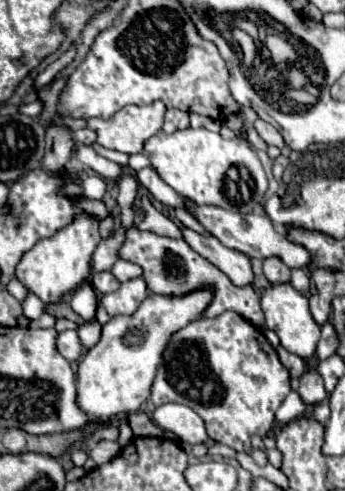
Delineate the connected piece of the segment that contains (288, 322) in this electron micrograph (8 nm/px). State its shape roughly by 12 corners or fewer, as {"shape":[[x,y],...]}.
{"shape":[[292,285],[262,293],[266,327],[312,361],[320,327]]}

